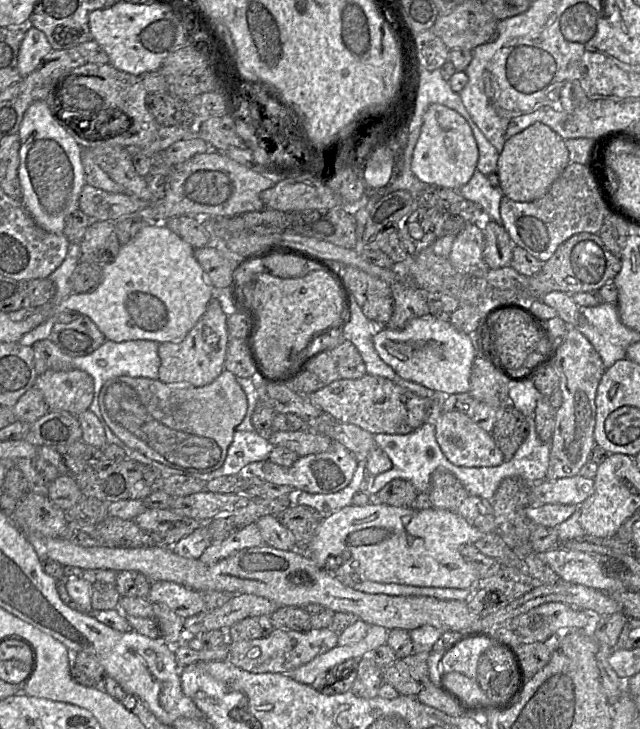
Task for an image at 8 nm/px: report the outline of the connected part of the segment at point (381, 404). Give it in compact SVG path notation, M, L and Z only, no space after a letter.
M368 374L355 380L339 378L308 398L338 422L356 425L373 435L409 434L427 423L432 409L431 399L421 398L386 378Z

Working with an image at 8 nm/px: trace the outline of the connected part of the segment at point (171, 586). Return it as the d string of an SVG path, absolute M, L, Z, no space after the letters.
M153 582L146 599L166 605L184 619L206 610L203 593L174 582Z

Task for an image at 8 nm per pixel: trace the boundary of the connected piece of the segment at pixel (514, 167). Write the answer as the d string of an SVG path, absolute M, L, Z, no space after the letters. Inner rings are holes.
M535 122L505 142L497 161L499 188L512 201L535 201L549 191L569 163L565 140L547 125Z

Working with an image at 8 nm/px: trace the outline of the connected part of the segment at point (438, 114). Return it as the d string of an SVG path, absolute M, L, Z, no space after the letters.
M431 104L423 116L415 145L411 170L427 186L458 190L473 176L478 162L478 147L466 120L456 111L441 104Z

